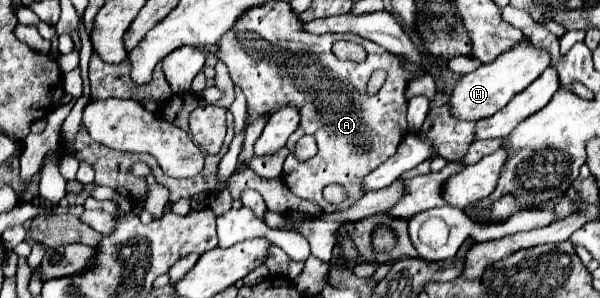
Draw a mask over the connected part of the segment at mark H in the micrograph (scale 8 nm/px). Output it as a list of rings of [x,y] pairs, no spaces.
[[[523,37],[517,45],[503,51],[495,61],[481,65],[477,71],[463,75],[451,95],[449,105],[453,113],[467,121],[477,121],[491,117],[493,113],[501,111],[517,93],[527,89],[547,67],[551,65],[551,53],[543,47],[537,47],[529,37]]]

